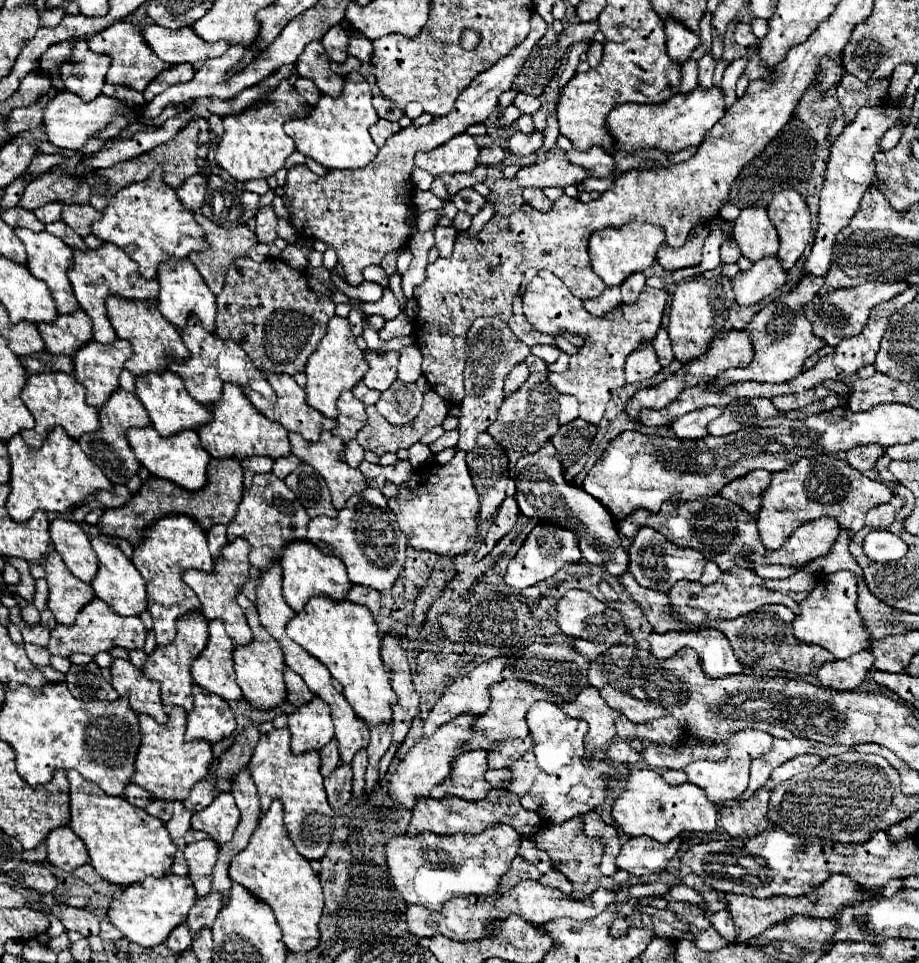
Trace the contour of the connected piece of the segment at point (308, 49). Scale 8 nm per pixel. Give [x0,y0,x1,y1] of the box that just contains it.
[295,42,343,96]

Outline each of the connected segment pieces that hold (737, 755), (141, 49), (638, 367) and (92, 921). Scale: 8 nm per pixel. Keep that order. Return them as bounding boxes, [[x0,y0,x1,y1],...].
[[683,730,773,806],[89,22,169,90],[625,342,661,382],[39,894,99,938]]

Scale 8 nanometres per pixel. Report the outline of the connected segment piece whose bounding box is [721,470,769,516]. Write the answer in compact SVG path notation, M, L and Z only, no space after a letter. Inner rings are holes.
M755 470L753 474L747 474L745 478L735 478L721 490L721 496L727 500L733 500L743 510L751 512L751 516L757 516L759 512L759 494L769 486L769 472L767 470Z

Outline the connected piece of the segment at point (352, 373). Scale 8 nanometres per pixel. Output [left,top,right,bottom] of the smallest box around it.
[305,316,367,418]

